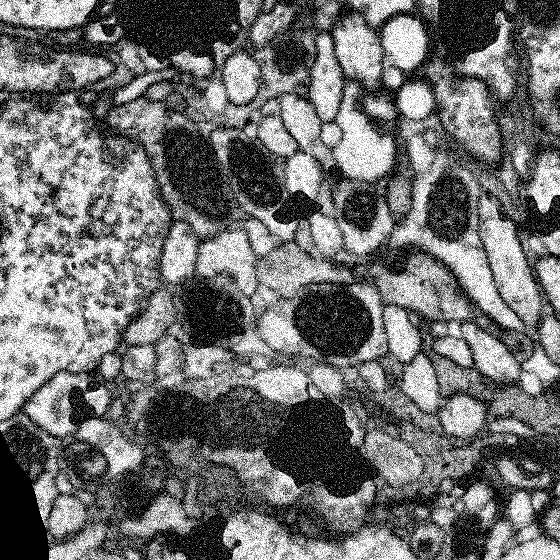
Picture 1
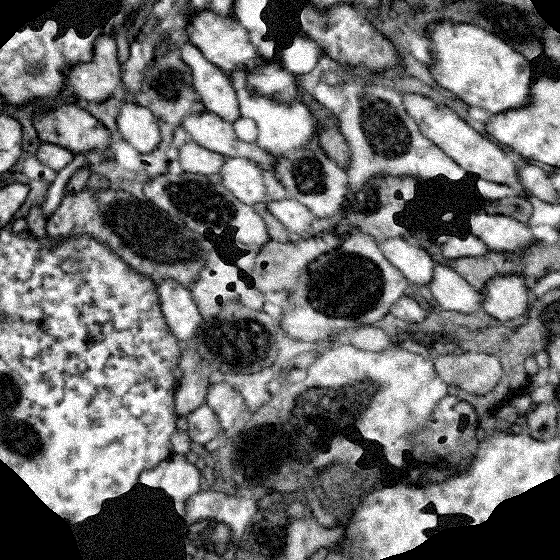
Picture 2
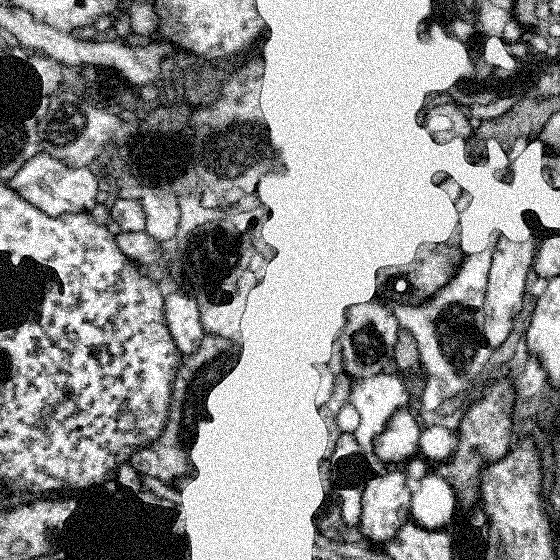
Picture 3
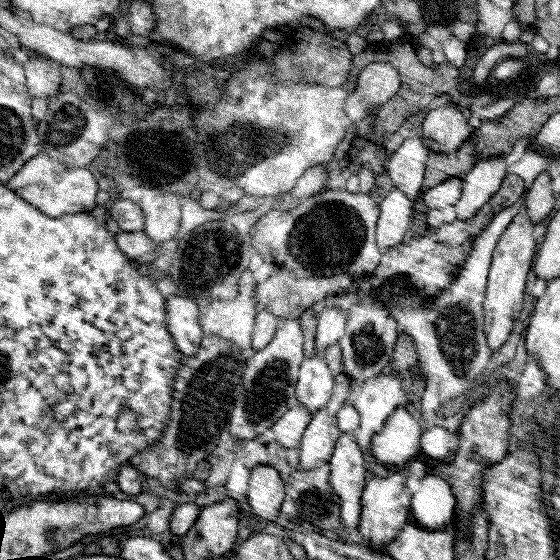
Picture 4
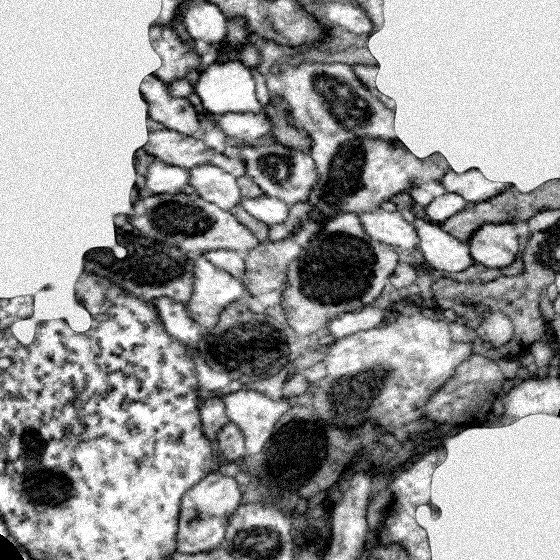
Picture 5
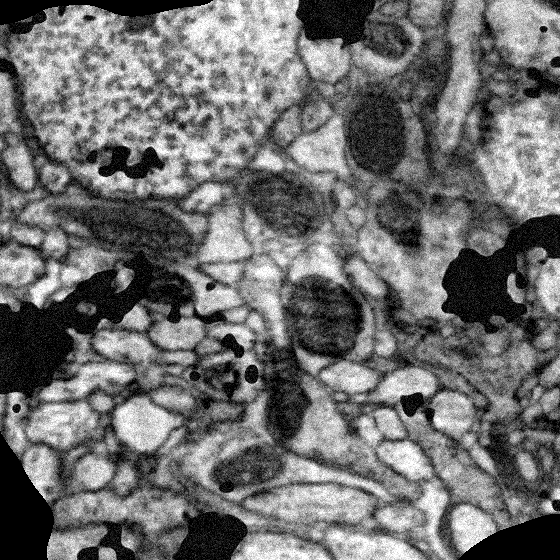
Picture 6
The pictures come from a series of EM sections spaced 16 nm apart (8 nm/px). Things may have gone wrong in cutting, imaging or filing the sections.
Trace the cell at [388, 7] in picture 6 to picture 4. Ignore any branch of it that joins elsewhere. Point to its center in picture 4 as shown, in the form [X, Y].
[39, 109]

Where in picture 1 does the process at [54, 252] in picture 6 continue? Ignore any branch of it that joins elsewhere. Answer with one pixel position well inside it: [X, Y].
[158, 91]

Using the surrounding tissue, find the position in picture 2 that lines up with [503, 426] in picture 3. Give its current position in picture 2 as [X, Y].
[362, 27]

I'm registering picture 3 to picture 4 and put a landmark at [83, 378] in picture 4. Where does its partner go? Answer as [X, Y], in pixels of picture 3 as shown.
[83, 378]

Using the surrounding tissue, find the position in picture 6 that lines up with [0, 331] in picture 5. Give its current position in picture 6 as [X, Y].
[59, 102]

